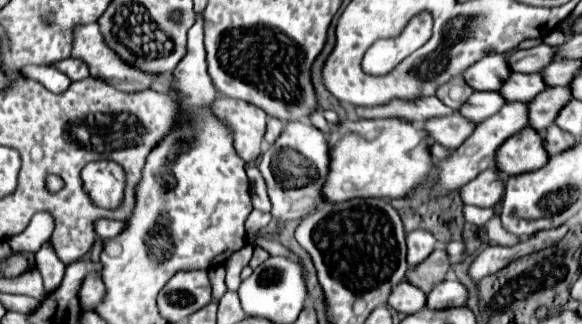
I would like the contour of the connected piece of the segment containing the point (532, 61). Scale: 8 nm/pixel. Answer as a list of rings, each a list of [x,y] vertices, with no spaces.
[[[540,44],[540,46],[534,46],[530,50],[516,50],[516,52],[512,52],[508,56],[508,62],[510,62],[512,72],[542,72],[554,58],[556,58],[556,48],[548,48],[548,44]]]

